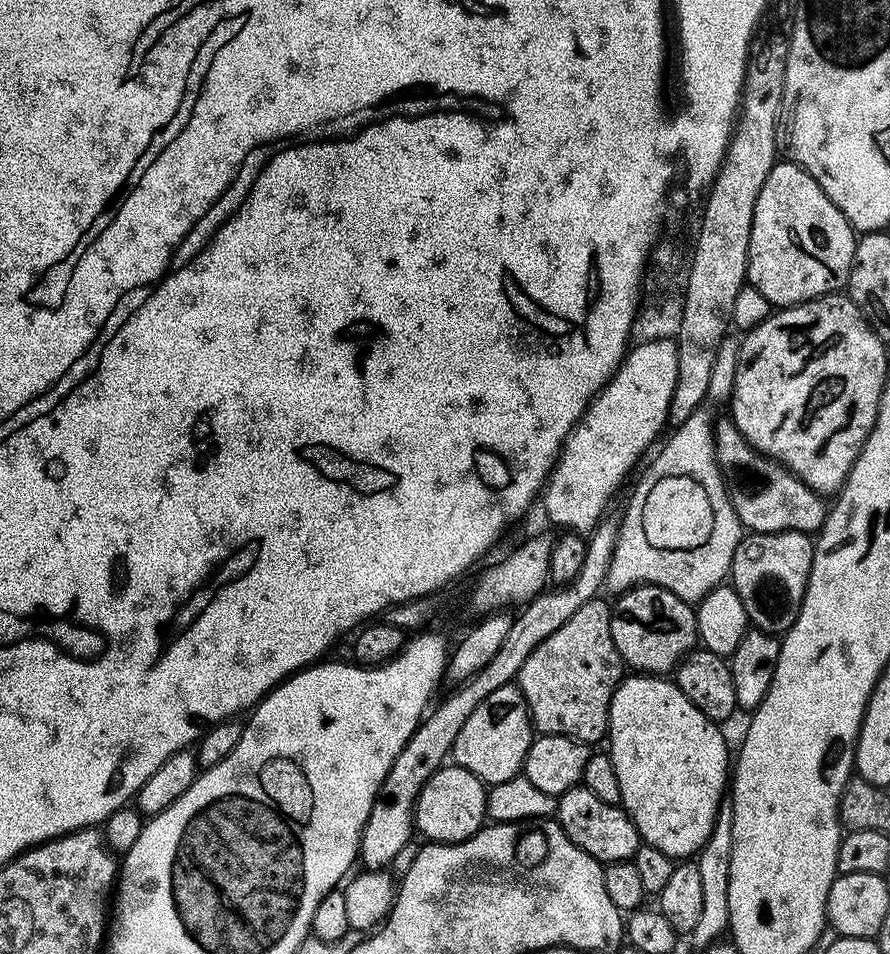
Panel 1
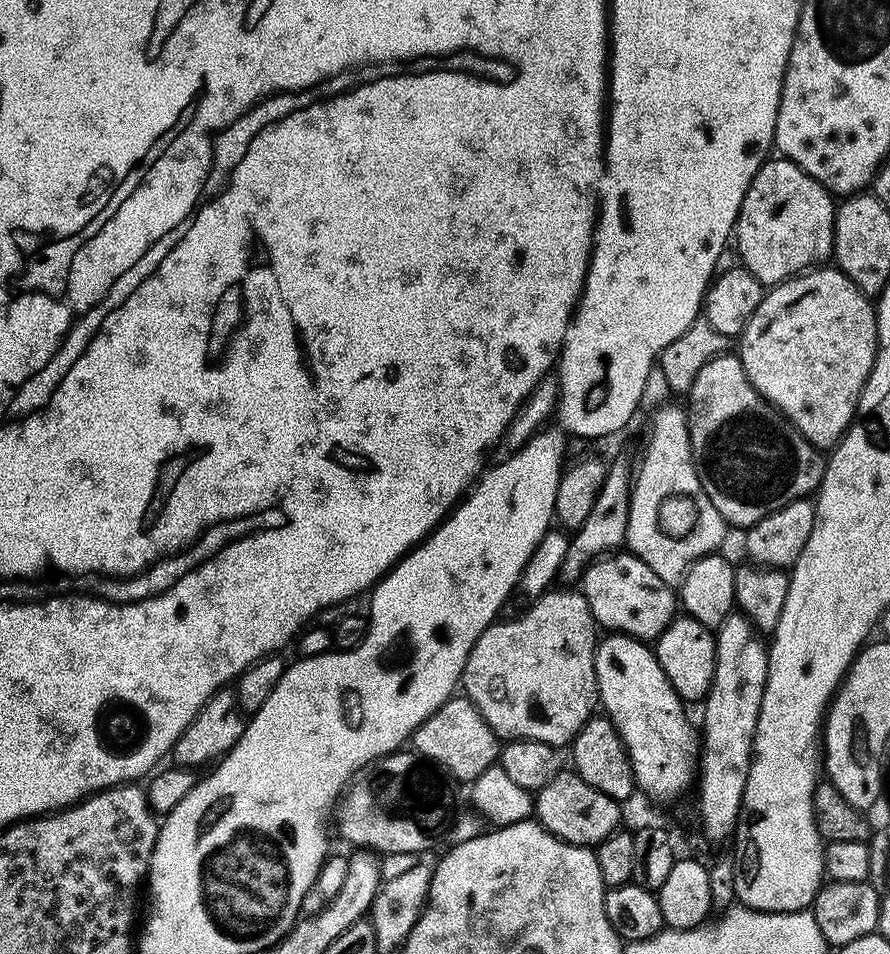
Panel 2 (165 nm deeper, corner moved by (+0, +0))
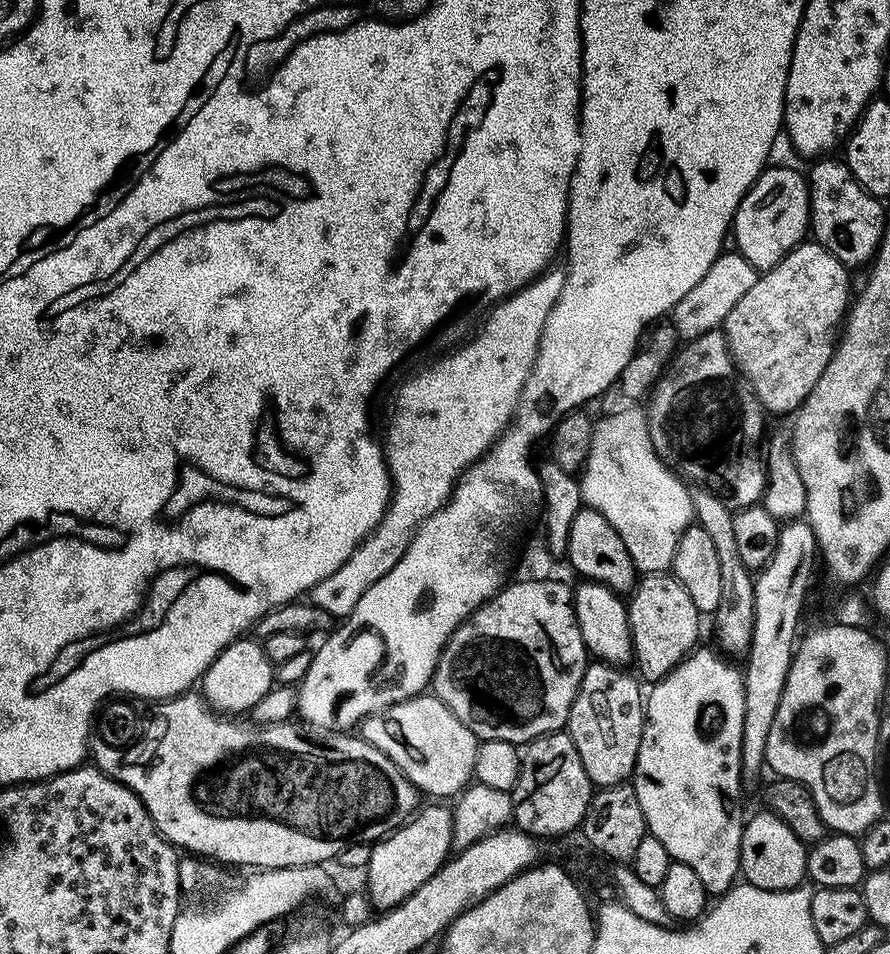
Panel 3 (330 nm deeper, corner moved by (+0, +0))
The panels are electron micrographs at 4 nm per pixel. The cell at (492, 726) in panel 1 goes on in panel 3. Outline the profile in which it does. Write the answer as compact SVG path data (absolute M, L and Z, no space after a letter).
M421 694L394 704L386 714L365 716L359 735L382 750L416 789L428 798L459 797L476 770L478 737L434 694Z

